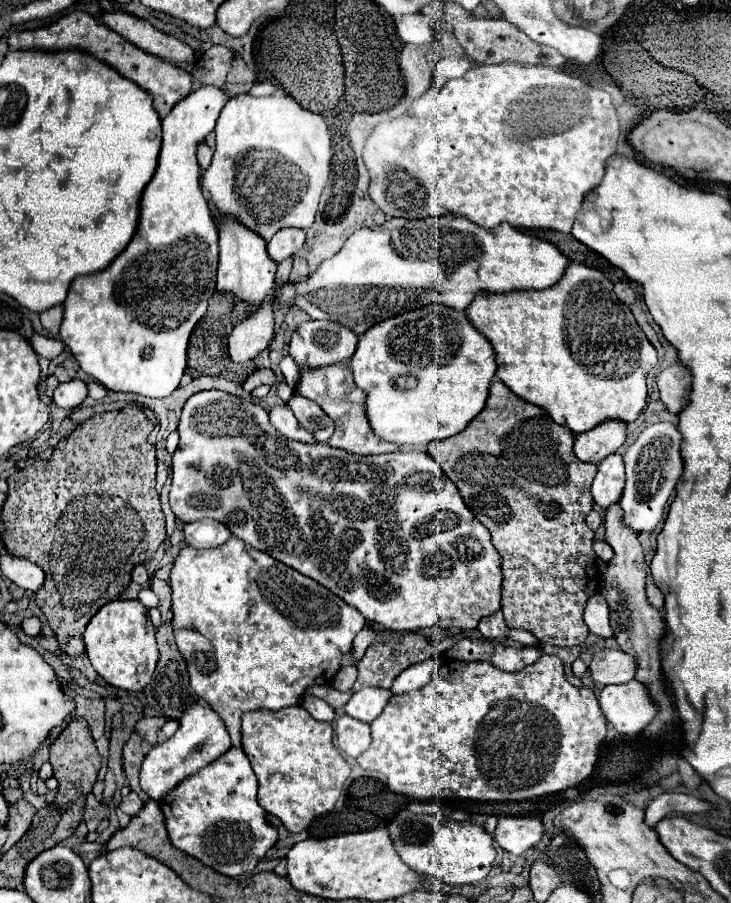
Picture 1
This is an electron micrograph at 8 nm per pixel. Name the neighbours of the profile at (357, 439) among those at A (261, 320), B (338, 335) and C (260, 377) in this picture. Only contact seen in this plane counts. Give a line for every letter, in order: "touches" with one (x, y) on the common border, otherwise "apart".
A: apart
B: touches (326, 366)
C: apart

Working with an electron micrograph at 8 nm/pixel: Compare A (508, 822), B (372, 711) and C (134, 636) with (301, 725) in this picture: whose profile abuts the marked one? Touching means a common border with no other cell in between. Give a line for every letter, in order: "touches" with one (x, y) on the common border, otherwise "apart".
A: apart
B: apart
C: apart

